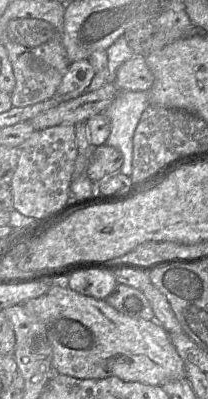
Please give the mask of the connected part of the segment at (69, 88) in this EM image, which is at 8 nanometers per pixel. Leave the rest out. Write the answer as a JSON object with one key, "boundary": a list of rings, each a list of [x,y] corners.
{"boundary":[[[87,60],[69,63],[53,98],[59,103],[63,103],[81,96],[91,83],[95,73]]]}

